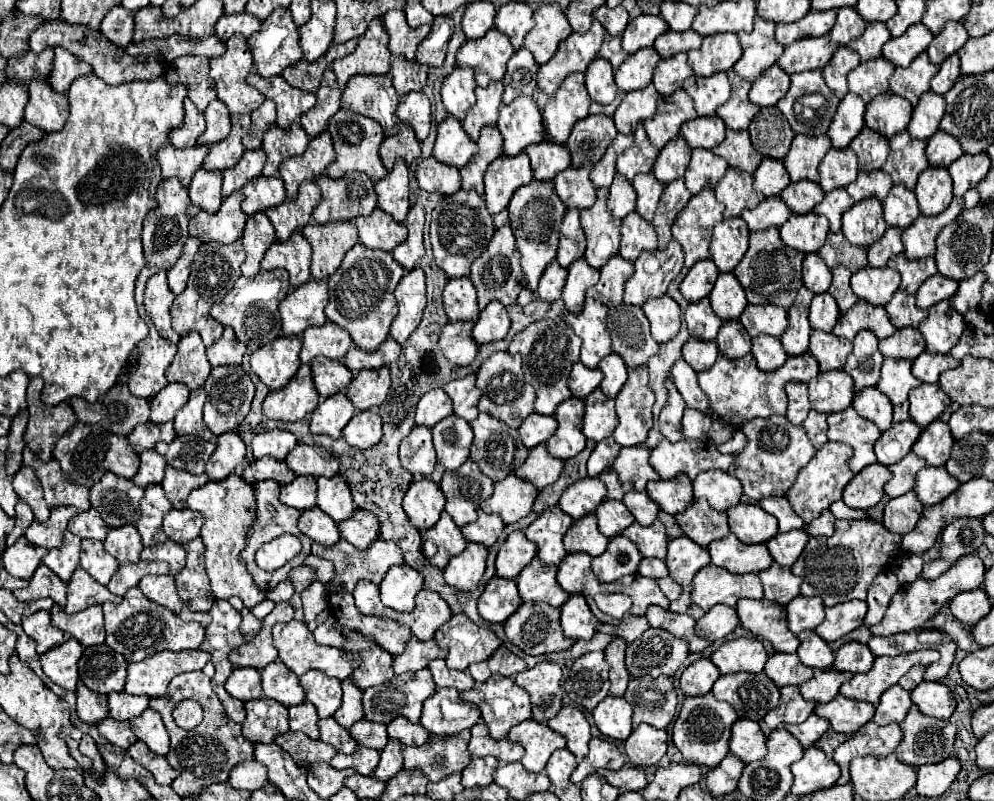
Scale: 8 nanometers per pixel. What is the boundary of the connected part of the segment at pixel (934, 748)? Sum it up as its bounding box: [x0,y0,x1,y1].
[895,705,955,767]

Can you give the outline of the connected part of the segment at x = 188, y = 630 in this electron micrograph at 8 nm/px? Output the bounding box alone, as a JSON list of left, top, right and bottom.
[103,587,205,661]

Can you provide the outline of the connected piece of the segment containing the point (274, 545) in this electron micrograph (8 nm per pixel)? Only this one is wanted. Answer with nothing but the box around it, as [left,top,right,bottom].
[257,535,301,571]

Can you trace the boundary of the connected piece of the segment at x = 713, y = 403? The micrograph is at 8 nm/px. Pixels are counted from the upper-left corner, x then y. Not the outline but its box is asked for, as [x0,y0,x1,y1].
[699,353,819,425]

